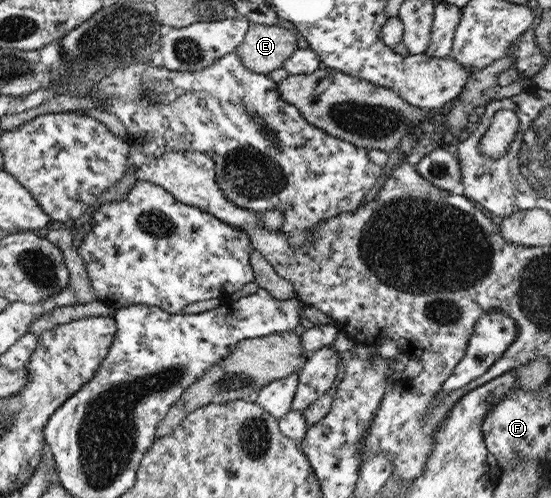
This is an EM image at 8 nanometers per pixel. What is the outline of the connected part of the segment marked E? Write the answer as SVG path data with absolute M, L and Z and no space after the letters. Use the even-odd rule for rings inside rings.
M250 23L243 42L236 48L241 63L257 74L268 75L280 69L299 49L293 32L279 25Z

